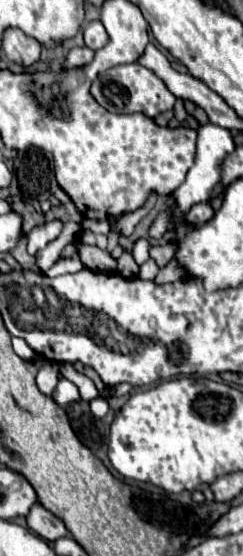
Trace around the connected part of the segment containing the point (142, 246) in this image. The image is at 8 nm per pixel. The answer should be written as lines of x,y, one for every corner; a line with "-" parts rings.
138,239
138,241
136,241
132,255
134,255
134,259
136,259
138,265
142,265
144,261
148,261
148,249
150,249
148,241
144,241
144,239

